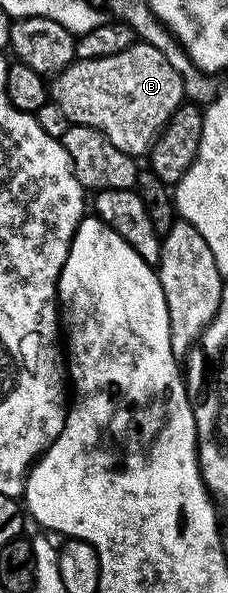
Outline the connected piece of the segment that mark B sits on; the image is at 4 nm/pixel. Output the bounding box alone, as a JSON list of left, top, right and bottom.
[50,41,186,157]

